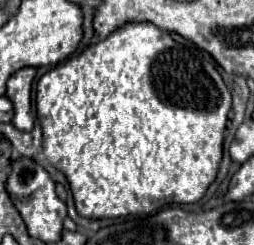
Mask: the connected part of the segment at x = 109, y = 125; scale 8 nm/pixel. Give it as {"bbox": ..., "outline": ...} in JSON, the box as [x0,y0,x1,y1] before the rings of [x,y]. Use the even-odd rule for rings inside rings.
{"bbox":[35,21,231,219],"outline":[[[149,21],[125,23],[125,25],[117,27],[103,41],[97,41],[95,45],[87,47],[79,55],[69,57],[67,61],[55,65],[51,71],[47,71],[43,77],[39,77],[35,103],[37,103],[37,115],[41,121],[41,129],[43,129],[43,153],[45,153],[47,161],[67,177],[73,199],[75,199],[77,213],[81,217],[89,217],[89,219],[125,217],[125,215],[153,213],[153,211],[159,211],[163,205],[171,205],[171,203],[179,203],[179,205],[195,203],[205,195],[207,187],[217,177],[217,169],[219,169],[219,163],[223,157],[223,133],[225,133],[225,125],[227,125],[229,111],[231,111],[231,93],[229,93],[227,85],[223,83],[223,79],[215,67],[215,61],[205,51],[177,43],[167,31],[161,31],[159,27],[155,27]]]}

